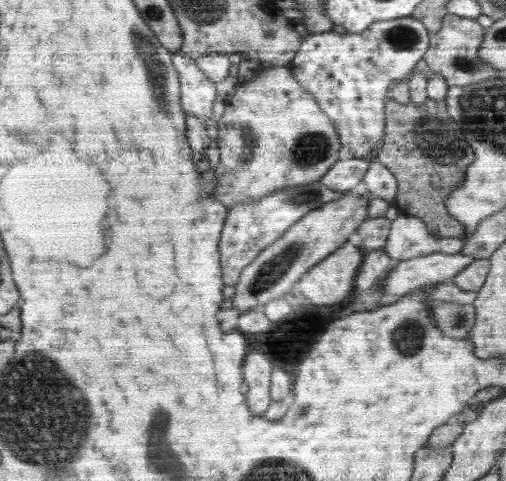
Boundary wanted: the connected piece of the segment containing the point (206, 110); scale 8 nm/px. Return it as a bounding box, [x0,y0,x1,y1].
[173,52,217,123]

